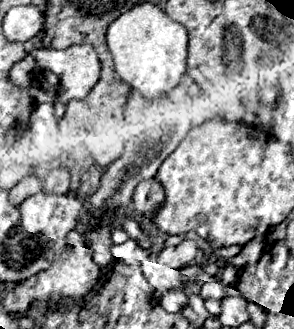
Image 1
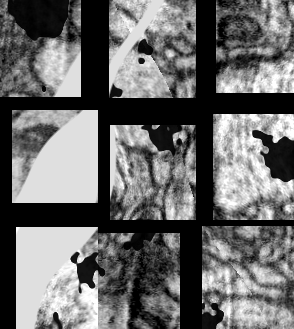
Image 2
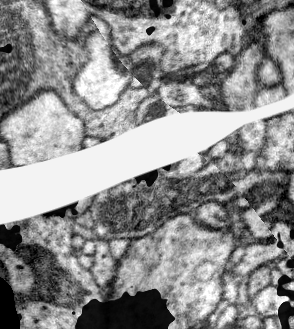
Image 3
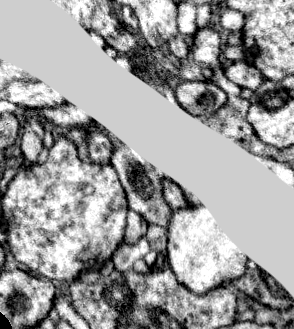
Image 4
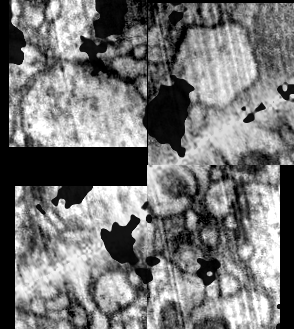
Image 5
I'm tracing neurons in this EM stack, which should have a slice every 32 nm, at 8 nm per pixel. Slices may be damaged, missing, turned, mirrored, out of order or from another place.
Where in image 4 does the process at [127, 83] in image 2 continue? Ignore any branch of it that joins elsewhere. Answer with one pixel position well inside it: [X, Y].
[200, 247]

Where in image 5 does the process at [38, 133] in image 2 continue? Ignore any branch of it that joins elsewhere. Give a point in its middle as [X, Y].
[257, 156]

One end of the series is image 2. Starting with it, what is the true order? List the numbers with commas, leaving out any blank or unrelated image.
2, 4, 1, 5, 3

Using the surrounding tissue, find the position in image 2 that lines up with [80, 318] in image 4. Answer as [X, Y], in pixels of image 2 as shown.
[293, 19]

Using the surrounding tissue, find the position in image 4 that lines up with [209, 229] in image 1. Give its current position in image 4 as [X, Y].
[34, 177]

